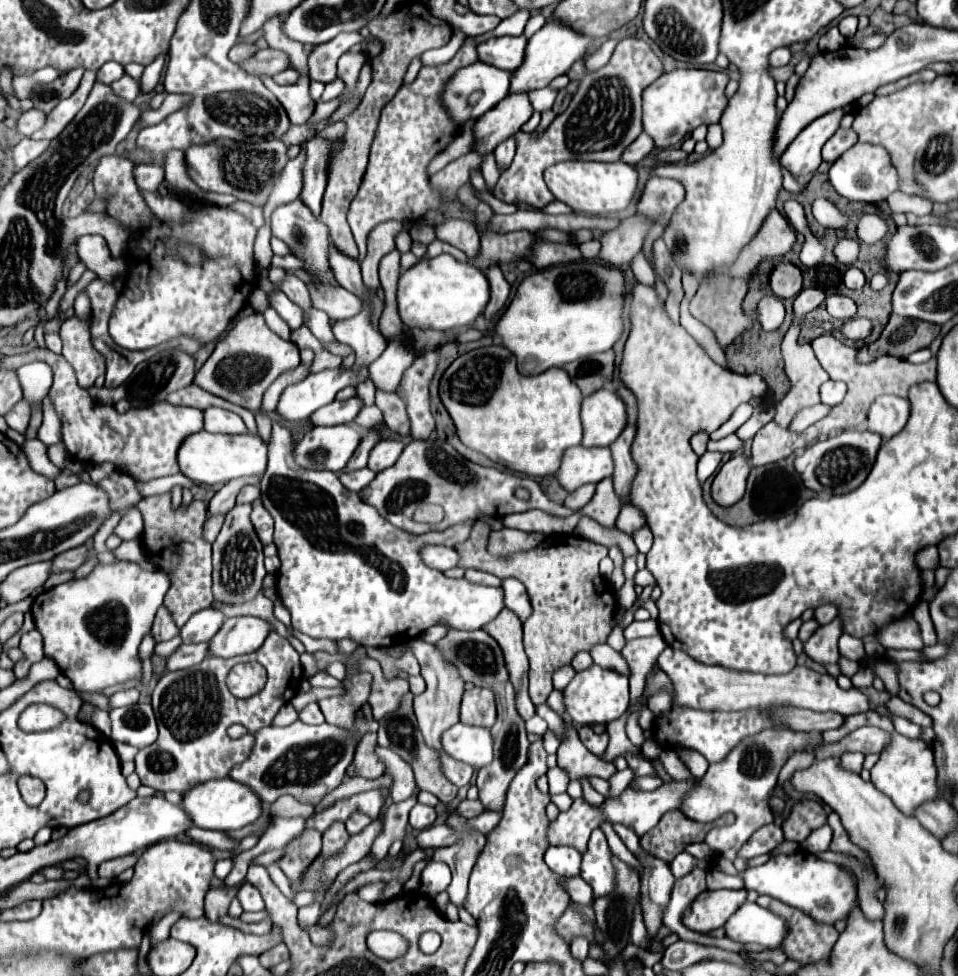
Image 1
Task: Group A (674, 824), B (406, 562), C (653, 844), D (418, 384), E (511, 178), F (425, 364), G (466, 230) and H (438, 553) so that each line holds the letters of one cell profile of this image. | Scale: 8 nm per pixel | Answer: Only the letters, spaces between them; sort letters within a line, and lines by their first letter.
A C
B
D F
E
G
H

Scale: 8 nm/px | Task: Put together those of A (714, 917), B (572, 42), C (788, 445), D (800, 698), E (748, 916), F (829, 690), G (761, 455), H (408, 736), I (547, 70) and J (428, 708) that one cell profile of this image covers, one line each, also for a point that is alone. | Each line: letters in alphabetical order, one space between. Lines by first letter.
A
B I
C G
D F
E
H
J

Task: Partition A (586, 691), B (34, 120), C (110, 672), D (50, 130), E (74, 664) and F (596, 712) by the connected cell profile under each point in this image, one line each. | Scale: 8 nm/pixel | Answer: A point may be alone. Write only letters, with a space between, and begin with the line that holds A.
A F
B
C E
D

